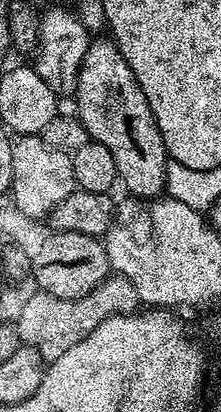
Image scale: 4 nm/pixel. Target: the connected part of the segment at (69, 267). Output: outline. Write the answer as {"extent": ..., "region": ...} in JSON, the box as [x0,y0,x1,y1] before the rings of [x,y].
{"extent":[33,232,110,298],"region":[[[51,232],[48,235],[39,251],[33,254],[36,284],[42,293],[58,298],[80,298],[93,292],[97,284],[109,277],[110,262],[99,238],[90,238],[81,232]]]}

